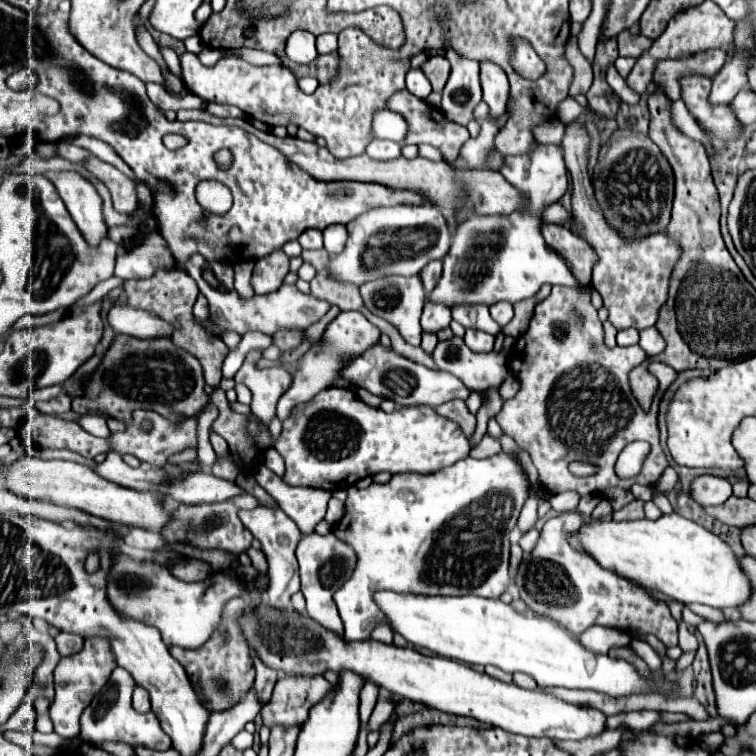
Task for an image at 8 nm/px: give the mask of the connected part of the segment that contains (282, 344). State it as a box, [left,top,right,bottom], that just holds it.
[273,330,303,352]

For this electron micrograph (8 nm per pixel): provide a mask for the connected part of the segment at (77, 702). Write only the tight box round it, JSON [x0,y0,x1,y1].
[49,638,115,738]

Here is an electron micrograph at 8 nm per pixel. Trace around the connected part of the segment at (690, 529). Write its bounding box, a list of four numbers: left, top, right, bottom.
[569,512,751,608]

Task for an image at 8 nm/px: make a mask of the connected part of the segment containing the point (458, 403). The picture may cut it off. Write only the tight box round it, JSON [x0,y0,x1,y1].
[435,398,477,438]

